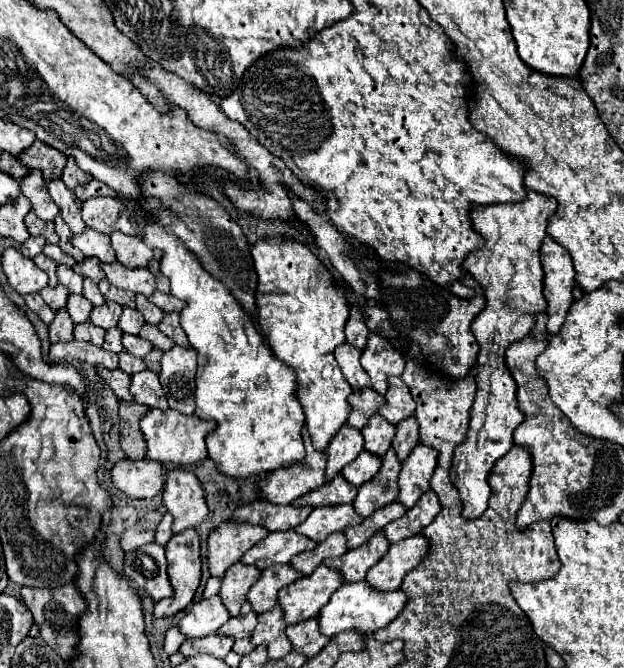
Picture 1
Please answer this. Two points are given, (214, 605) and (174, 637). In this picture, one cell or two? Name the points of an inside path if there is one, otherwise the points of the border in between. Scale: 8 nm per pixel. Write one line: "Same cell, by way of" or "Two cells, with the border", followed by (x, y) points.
Two cells, with the border (178, 625), (180, 627), (180, 630), (184, 633), (184, 636), (187, 637)

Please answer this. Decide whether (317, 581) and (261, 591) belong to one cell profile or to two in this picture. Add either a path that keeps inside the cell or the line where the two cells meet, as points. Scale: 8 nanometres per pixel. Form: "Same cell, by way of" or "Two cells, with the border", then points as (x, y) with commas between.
Two cells, with the border (278, 604), (279, 591), (282, 588), (285, 588), (286, 586), (292, 584), (292, 582), (296, 582), (296, 580), (302, 578), (303, 575)

